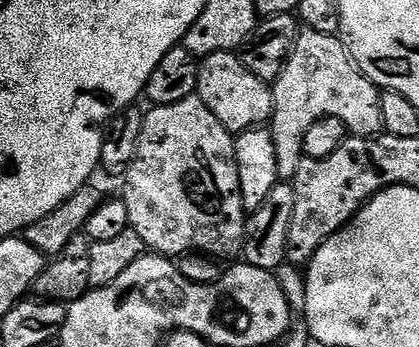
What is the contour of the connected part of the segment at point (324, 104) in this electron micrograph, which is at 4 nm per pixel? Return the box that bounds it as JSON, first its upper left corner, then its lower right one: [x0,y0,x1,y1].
[268,30,383,182]

